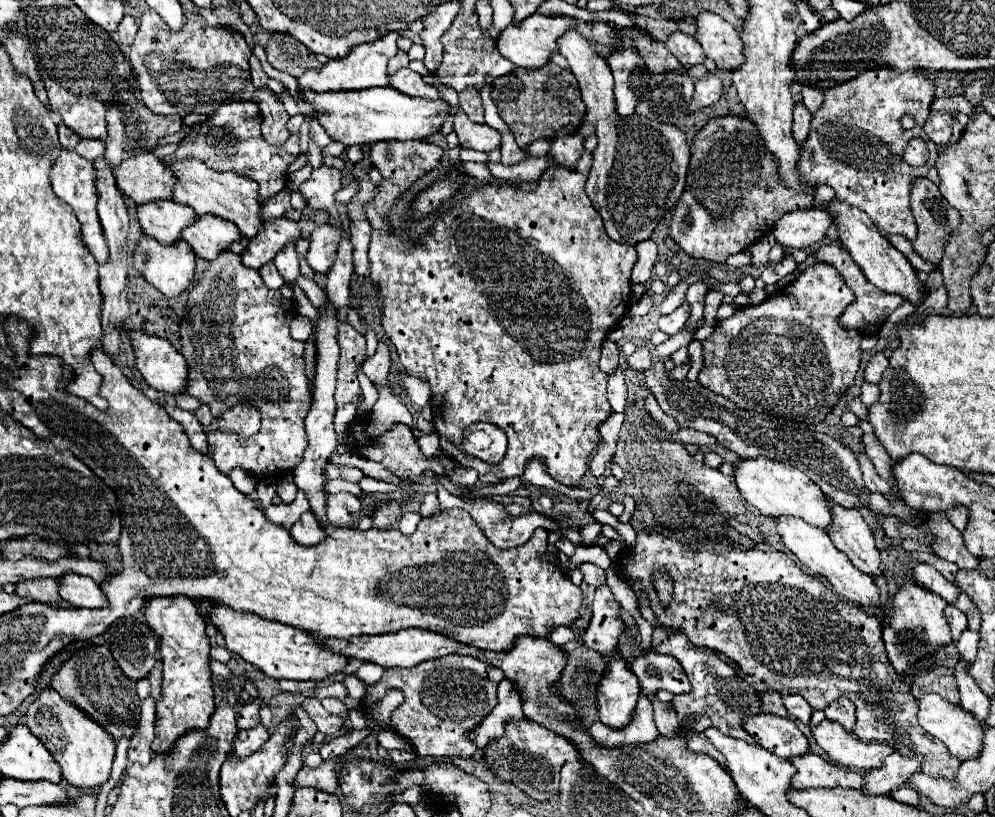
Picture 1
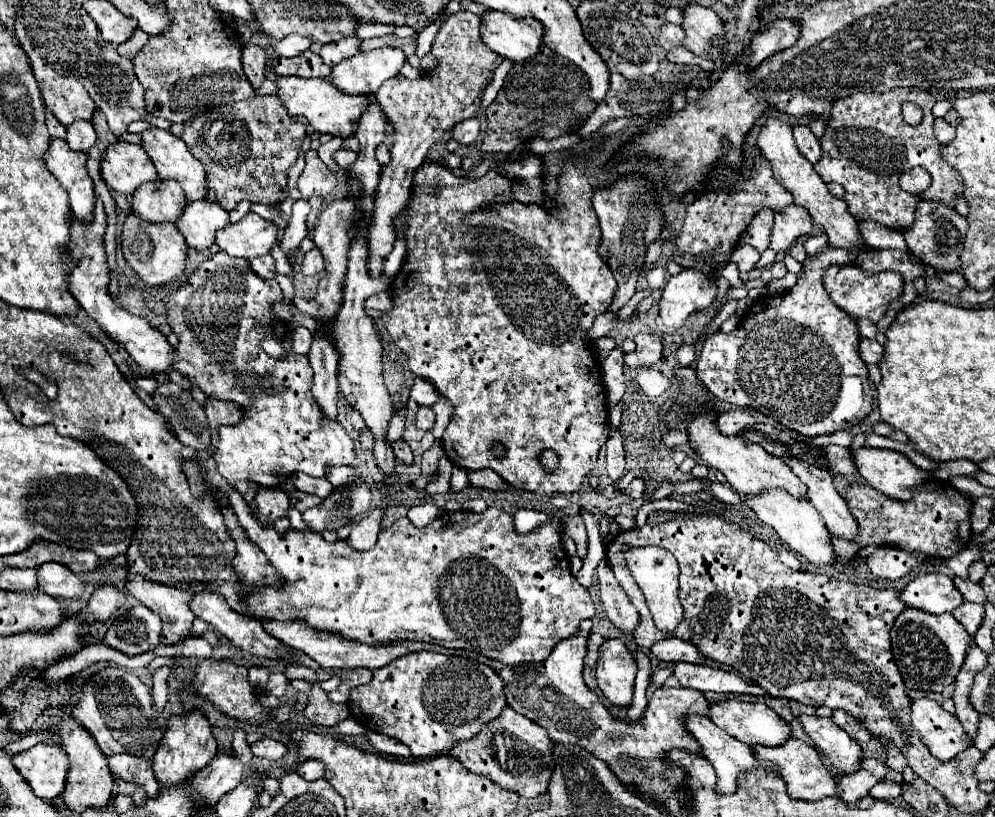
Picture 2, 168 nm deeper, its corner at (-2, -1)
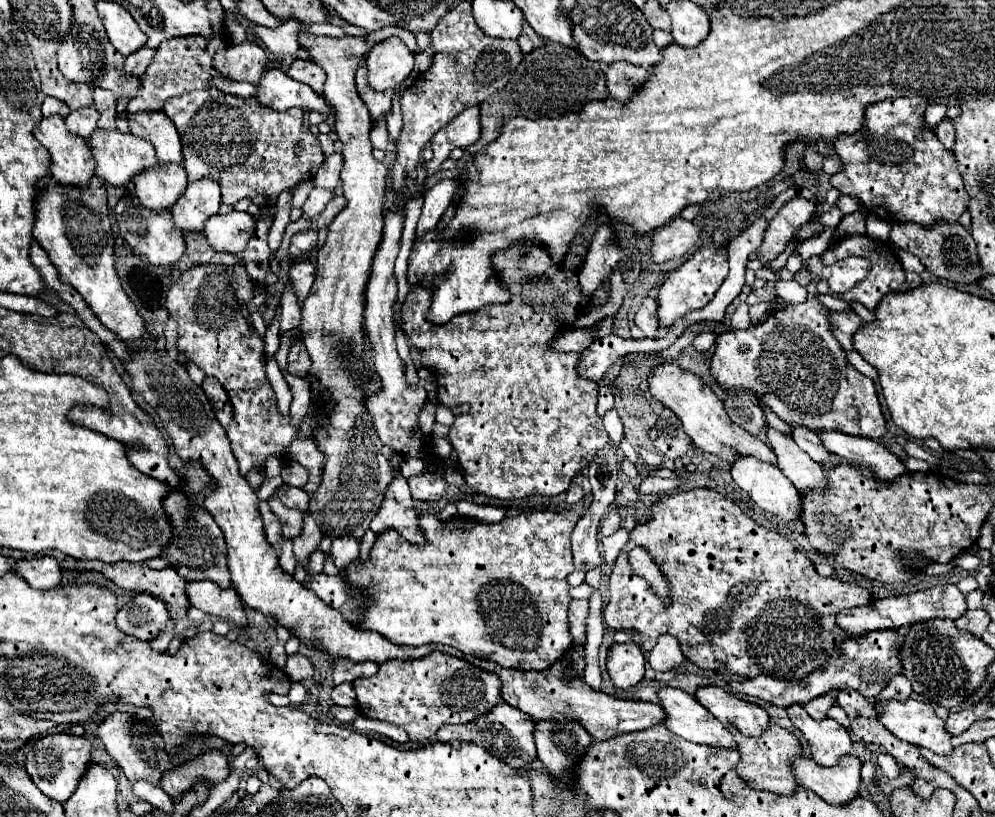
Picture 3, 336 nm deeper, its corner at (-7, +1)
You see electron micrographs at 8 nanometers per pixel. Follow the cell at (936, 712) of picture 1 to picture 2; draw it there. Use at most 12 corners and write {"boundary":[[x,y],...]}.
{"boundary":[[933,699],[913,701],[911,725],[949,761],[973,745],[961,721]]}

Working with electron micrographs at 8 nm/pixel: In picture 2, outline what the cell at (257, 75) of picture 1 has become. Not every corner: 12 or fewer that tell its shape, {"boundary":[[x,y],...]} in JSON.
{"boundary":[[243,45],[243,71],[257,89],[265,81],[267,55]]}

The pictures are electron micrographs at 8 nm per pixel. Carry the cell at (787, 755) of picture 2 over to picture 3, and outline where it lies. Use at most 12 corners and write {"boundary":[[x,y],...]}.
{"boundary":[[770,723],[758,737],[726,725],[740,753],[736,773],[750,787],[790,795],[790,759],[802,747]]}

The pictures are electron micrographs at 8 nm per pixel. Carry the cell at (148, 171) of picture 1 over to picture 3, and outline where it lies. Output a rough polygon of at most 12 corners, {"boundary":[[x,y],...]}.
{"boundary":[[96,129],[94,175],[126,187],[158,163],[154,147],[118,129]]}

